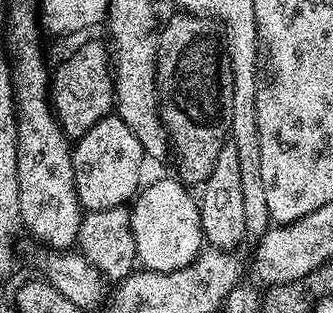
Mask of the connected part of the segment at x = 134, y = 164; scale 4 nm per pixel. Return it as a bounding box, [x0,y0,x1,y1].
[72,114,146,212]

